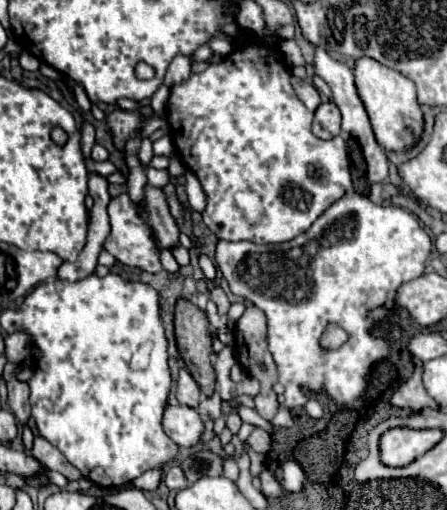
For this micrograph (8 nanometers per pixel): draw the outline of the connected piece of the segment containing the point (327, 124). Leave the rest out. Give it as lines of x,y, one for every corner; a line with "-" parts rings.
326,100
318,106
318,110
314,112
312,132
322,140
328,140
340,134
340,110
334,102

